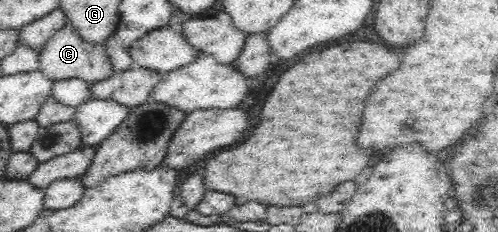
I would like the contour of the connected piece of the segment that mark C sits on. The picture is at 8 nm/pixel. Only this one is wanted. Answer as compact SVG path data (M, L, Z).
M67 24L56 35L47 39L40 49L39 69L55 82L71 77L80 77L94 83L114 75L117 71L114 70L114 65L111 63L108 52L106 52L105 44L88 42L78 33L76 27Z

